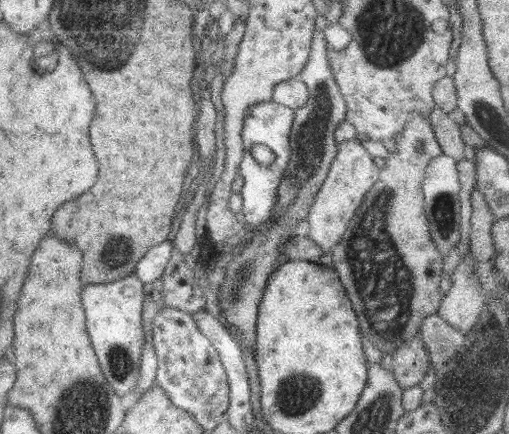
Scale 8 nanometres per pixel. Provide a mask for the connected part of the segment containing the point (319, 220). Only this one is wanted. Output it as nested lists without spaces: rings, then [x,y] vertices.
[[[357,138],[337,143],[337,153],[329,171],[305,218],[310,226],[307,237],[315,242],[324,253],[331,252],[340,242],[368,190],[371,190],[372,186],[379,181],[380,172],[372,155],[366,151],[360,140],[357,141]]]

